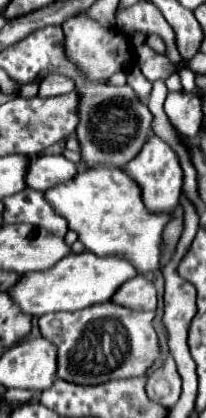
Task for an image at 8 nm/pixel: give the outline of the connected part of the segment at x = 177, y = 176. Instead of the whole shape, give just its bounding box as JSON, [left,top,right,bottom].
[125,134,183,212]

